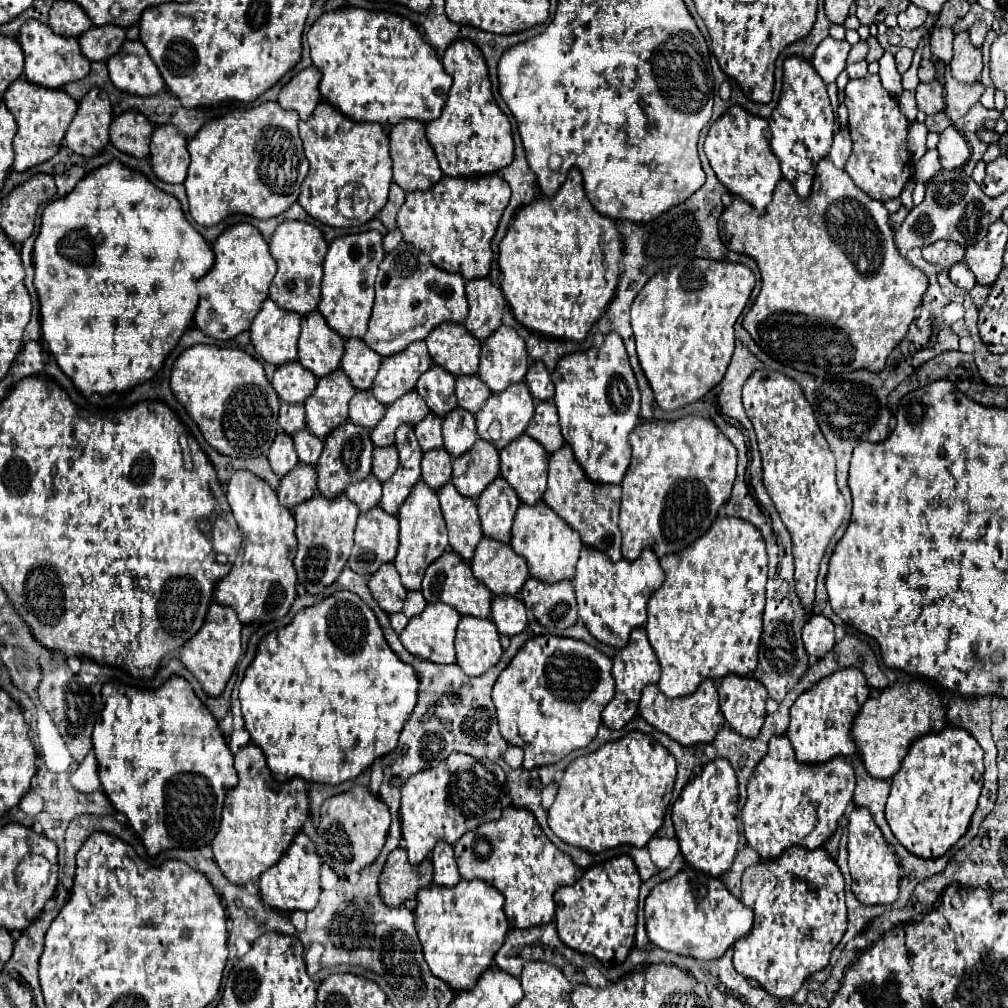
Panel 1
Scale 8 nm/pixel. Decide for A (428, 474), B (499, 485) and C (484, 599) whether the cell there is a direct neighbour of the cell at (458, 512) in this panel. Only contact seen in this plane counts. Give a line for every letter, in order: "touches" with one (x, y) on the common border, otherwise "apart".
A: touches (443, 485)
B: touches (479, 518)
C: touches (459, 555)

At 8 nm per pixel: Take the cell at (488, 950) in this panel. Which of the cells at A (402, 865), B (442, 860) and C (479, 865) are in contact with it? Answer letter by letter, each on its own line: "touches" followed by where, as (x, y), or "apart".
A: touches (422, 888)
B: touches (446, 886)
C: touches (498, 891)

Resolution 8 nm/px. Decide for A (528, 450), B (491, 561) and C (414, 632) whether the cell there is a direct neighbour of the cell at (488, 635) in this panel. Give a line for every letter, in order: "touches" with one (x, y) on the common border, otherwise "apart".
A: apart
B: apart
C: touches (454, 640)

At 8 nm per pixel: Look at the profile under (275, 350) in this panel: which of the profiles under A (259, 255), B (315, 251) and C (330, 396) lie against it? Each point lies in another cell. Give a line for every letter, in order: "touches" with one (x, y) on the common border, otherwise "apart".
A: touches (257, 313)
B: touches (282, 308)
C: apart

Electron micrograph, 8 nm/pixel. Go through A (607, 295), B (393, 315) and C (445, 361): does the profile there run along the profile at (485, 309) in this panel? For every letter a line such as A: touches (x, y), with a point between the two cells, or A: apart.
A: touches (503, 294)
B: touches (466, 301)
C: touches (471, 333)

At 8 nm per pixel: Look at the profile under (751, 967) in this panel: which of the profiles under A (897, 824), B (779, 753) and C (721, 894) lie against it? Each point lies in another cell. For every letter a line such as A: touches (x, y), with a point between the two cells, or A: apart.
A: apart
B: touches (793, 845)
C: touches (752, 924)

